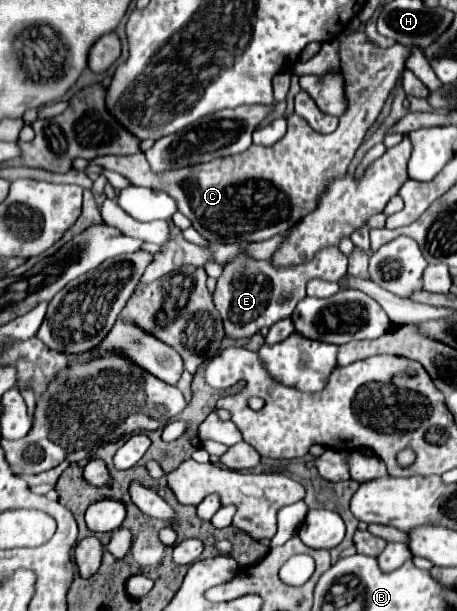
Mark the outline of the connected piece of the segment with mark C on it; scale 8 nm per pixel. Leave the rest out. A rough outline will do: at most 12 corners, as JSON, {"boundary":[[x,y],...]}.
{"boundary":[[339,41],[349,109],[329,135],[287,117],[271,147],[153,173],[211,243],[285,233],[347,173],[411,49]]}

